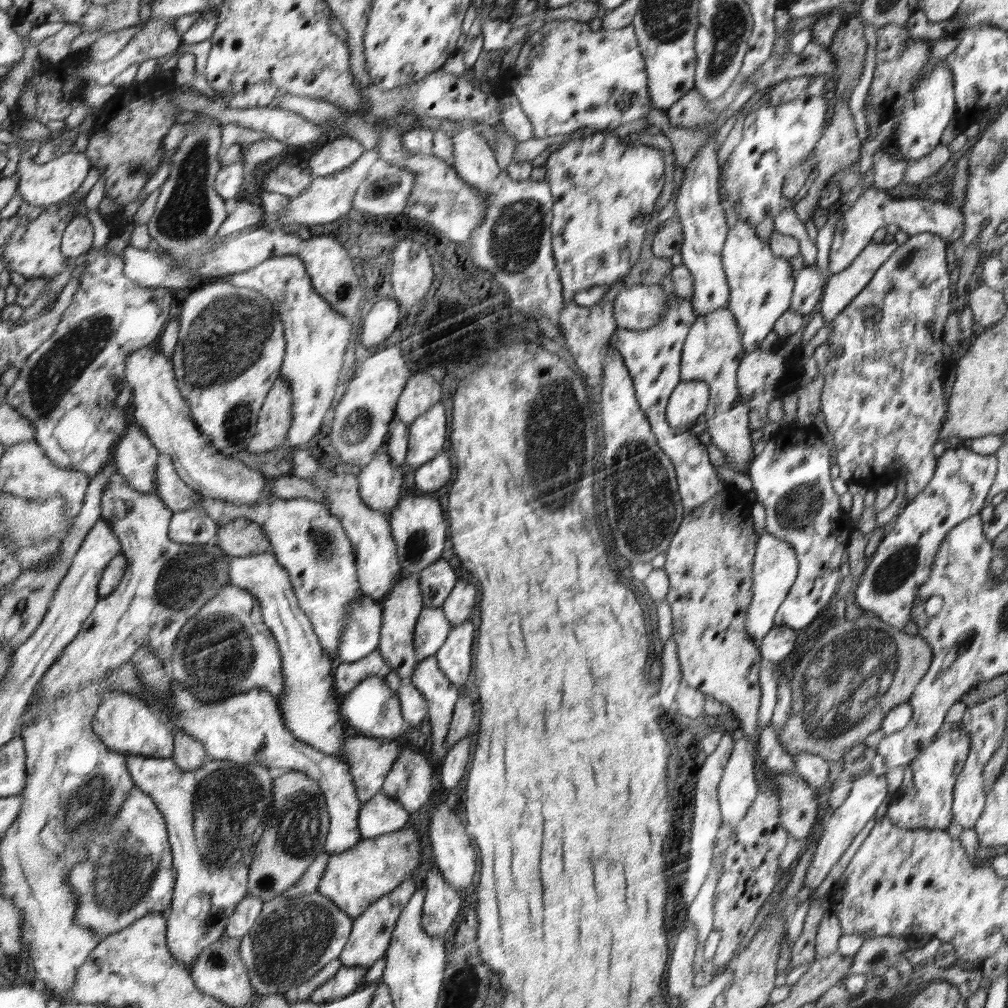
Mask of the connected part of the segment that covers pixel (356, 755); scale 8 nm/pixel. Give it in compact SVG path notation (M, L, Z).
M345 736L341 755L350 766L355 791L363 803L382 792L383 782L403 748L396 740L380 743L376 737Z

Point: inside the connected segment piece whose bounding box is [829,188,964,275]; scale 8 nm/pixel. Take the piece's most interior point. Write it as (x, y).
(875, 208)

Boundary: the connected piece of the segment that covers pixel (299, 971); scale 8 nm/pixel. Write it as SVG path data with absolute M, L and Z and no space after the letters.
M318 892L297 897L285 897L282 894L268 902L263 902L256 922L239 939L239 953L247 966L252 988L260 995L284 994L288 989L306 983L328 963L339 958L343 948L350 940L352 930L354 930L354 924L351 917L343 909L340 909L334 901Z

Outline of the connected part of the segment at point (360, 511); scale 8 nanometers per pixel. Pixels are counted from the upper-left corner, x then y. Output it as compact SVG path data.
M305 445L291 448L293 454L293 474L310 479L313 485L321 486L327 494L327 508L332 516L344 520L344 528L348 528L348 536L352 536L352 544L356 544L355 564L360 564L360 584L364 584L364 595L371 597L382 606L388 597L392 586L398 583L404 575L402 565L399 563L398 545L391 532L390 517L383 510L372 509L364 503L359 492L359 479L356 470L346 468L320 469L319 465L306 449Z

